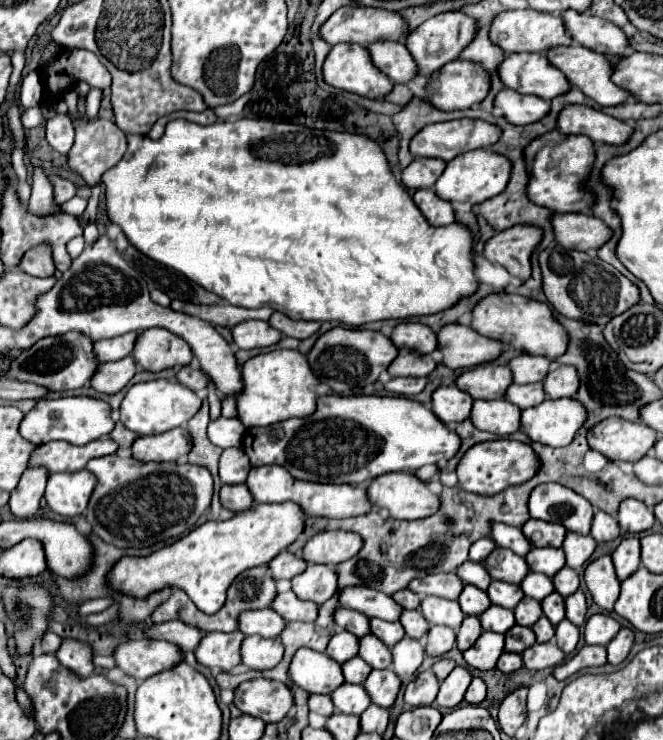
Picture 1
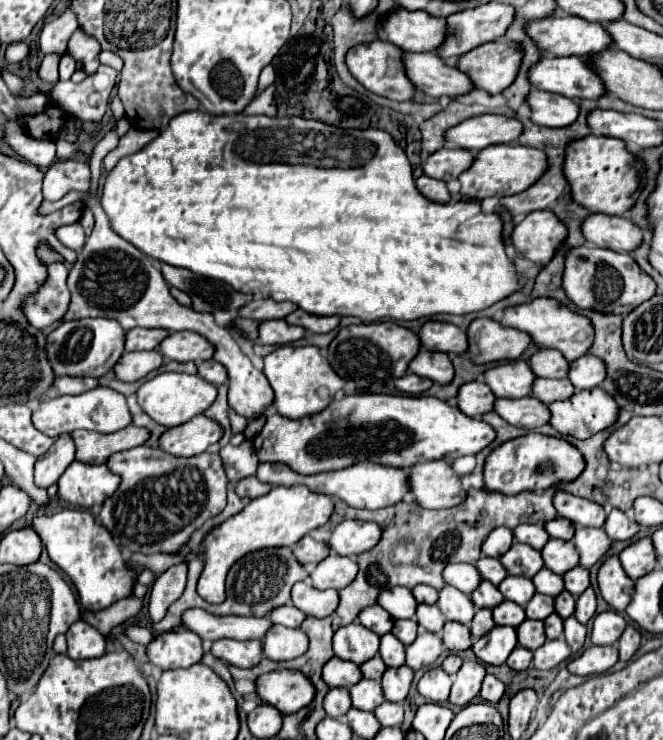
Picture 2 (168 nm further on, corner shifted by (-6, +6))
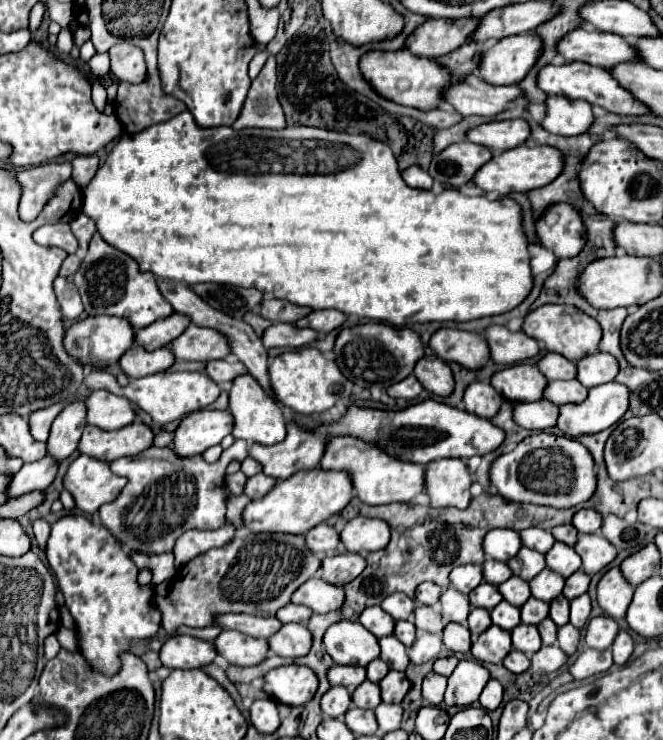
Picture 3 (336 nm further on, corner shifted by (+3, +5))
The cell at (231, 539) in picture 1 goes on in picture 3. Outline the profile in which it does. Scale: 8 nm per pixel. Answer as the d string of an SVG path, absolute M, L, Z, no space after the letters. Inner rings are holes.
M320 467L314 471L300 471L300 475L292 475L292 479L278 481L264 499L252 501L244 511L244 525L256 533L268 531L306 535L318 523L324 523L334 513L340 513L352 497L354 487L346 471L324 471Z

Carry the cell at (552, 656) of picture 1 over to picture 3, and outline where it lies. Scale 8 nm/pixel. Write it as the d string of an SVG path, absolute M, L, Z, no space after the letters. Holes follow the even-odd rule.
M542 645L540 651L536 651L532 655L532 671L540 673L540 675L548 675L558 671L564 663L568 661L568 657L564 655L564 651L560 651L558 645Z

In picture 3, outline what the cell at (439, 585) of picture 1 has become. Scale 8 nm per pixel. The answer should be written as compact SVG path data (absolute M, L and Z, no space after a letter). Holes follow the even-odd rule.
M460 565L450 573L452 587L456 587L460 593L470 593L484 581L482 565Z

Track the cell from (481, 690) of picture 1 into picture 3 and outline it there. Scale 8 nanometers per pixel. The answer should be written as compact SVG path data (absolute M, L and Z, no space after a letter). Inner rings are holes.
M490 679L488 685L484 687L482 695L480 695L480 705L482 705L486 711L494 711L494 709L502 703L502 695L504 695L502 685L500 685L496 679Z

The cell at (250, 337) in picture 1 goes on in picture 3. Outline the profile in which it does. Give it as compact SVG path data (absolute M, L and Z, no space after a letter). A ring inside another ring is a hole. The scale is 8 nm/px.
M292 323L270 325L262 337L266 349L270 349L270 347L292 347L292 349L296 349L296 347L304 347L316 339L320 339L318 331L300 329Z

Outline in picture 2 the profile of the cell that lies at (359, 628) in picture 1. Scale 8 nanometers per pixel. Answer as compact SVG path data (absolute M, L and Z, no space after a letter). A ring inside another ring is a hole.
M377 604L361 610L361 614L357 616L357 622L367 626L371 632L375 632L379 636L383 636L385 632L391 632L391 628L393 628L393 618Z

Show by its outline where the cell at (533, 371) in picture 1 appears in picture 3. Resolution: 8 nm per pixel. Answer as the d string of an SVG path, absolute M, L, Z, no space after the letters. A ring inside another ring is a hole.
M546 353L540 359L538 369L542 371L542 375L548 381L556 381L556 379L576 379L576 363L568 361L566 357L562 357L558 353Z

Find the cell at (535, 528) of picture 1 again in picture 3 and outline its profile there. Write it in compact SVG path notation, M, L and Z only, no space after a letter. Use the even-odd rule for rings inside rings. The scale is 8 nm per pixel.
M568 523L568 525L558 525L558 527L554 527L554 529L552 529L552 535L556 537L556 541L562 541L562 543L566 543L566 545L570 545L570 547L574 547L574 545L576 545L576 539L578 539L578 531L576 531L576 527L572 527L570 523Z

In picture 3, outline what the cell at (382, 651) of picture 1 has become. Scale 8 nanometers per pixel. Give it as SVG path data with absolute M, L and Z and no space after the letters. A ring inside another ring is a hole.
M394 635L382 637L380 639L380 647L382 647L380 659L384 659L390 665L390 669L394 669L394 671L406 671L406 667L410 663L406 647Z

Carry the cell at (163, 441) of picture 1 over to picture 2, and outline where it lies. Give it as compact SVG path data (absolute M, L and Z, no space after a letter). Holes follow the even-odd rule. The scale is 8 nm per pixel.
M205 416L191 418L189 422L169 428L159 438L159 448L173 456L195 456L205 452L221 438L221 426Z

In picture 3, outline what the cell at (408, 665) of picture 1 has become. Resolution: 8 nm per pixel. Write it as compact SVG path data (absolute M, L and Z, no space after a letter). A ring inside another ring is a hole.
M416 629L416 641L412 645L412 649L408 649L408 657L412 663L426 663L430 659L438 659L440 657L449 656L449 652L443 642L443 629L440 633L428 633L428 631L420 631Z

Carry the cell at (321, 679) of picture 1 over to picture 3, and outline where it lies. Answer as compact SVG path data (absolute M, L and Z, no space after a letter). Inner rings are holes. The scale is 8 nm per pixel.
M334 665L328 671L330 685L342 685L342 687L358 687L366 679L366 667L338 667Z

